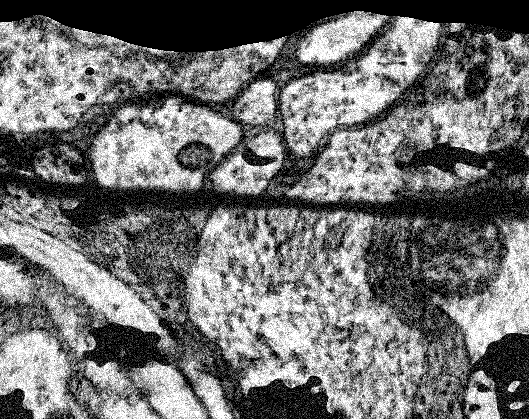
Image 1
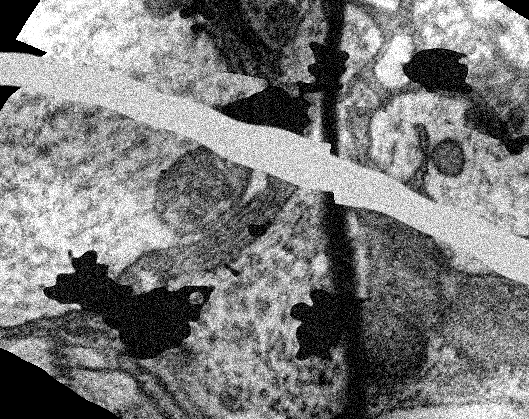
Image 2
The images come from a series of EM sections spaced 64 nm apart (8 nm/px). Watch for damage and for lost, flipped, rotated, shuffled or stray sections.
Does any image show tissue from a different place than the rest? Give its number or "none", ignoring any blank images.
none

